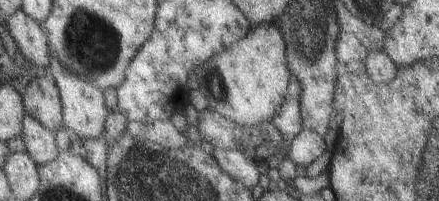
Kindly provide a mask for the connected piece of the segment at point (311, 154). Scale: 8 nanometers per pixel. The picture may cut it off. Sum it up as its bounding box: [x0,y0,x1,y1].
[283,129,328,168]

